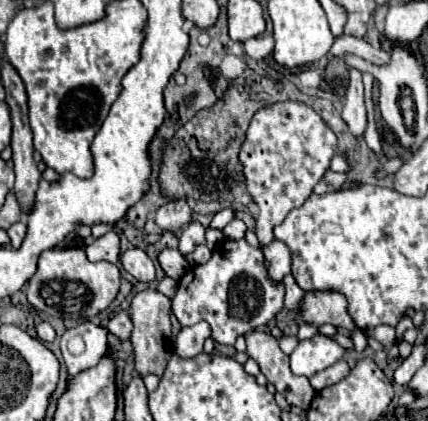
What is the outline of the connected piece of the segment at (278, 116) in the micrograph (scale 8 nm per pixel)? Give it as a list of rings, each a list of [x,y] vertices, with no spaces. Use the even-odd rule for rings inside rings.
[[[279,101],[261,107],[253,117],[245,133],[245,141],[239,149],[239,163],[245,175],[245,187],[259,207],[255,219],[255,233],[261,245],[273,241],[273,227],[281,223],[287,213],[303,205],[313,187],[329,171],[331,159],[337,153],[337,137],[325,125],[321,115],[299,101]]]

